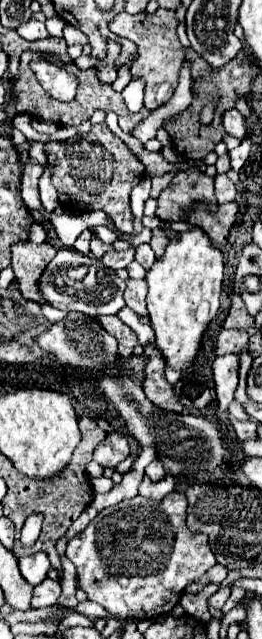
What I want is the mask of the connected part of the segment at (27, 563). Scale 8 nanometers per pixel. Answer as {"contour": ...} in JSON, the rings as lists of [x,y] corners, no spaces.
{"contour":[[[39,552],[39,554],[31,554],[31,556],[25,556],[25,558],[19,558],[17,564],[19,564],[21,576],[23,576],[31,586],[37,586],[39,582],[43,582],[43,580],[47,578],[47,570],[51,568],[49,558],[47,558],[45,552]]]}

